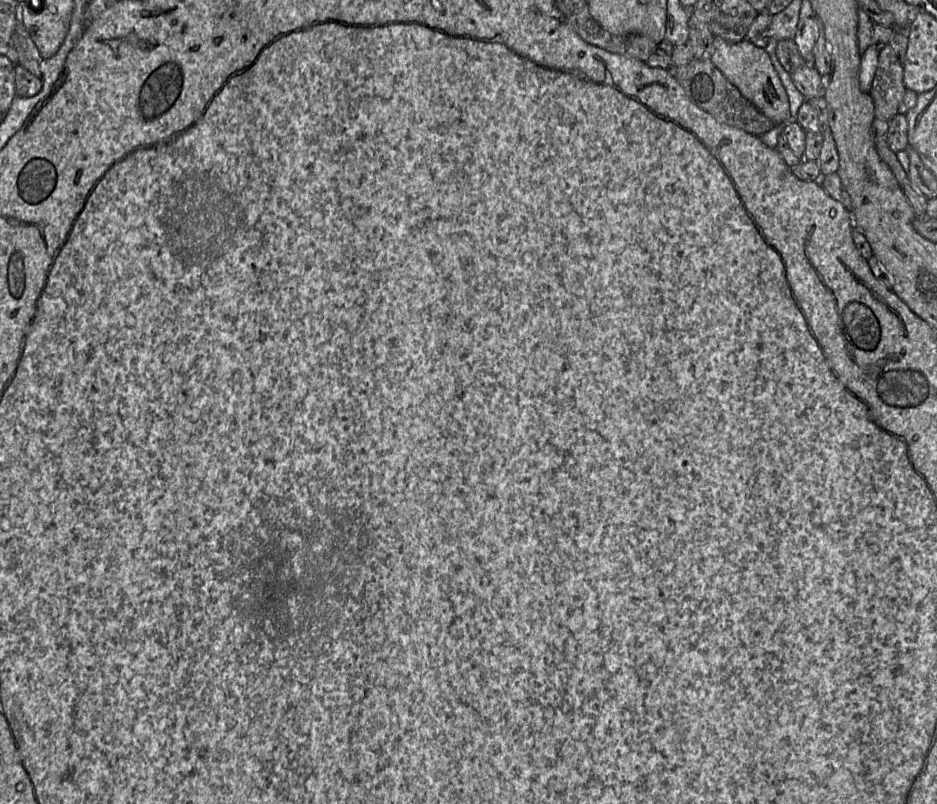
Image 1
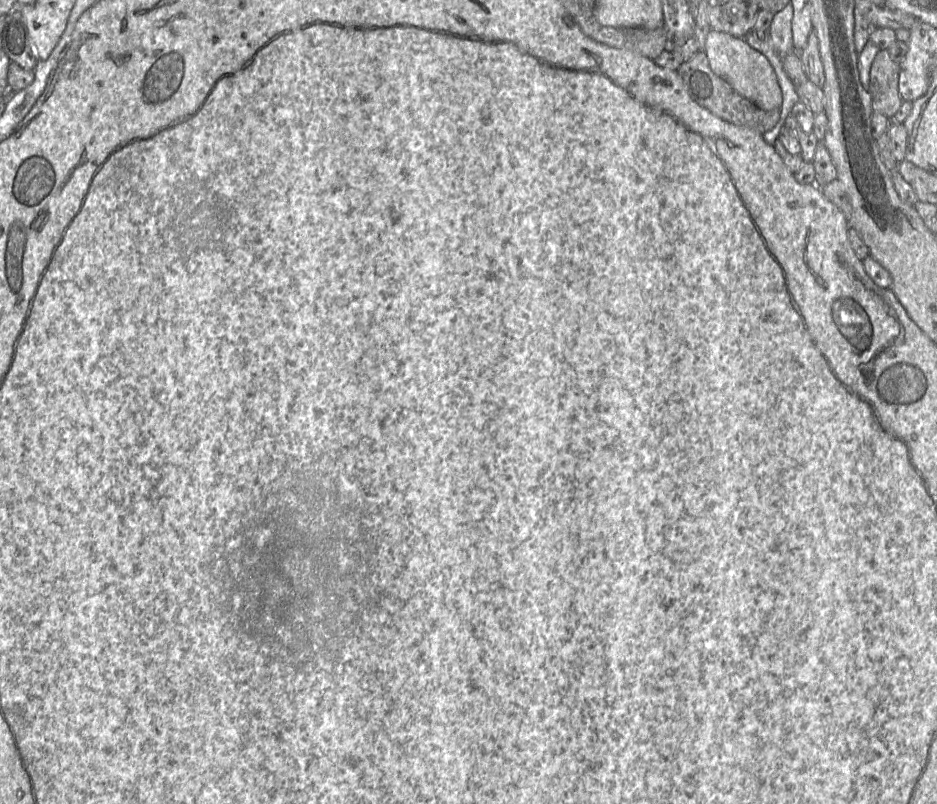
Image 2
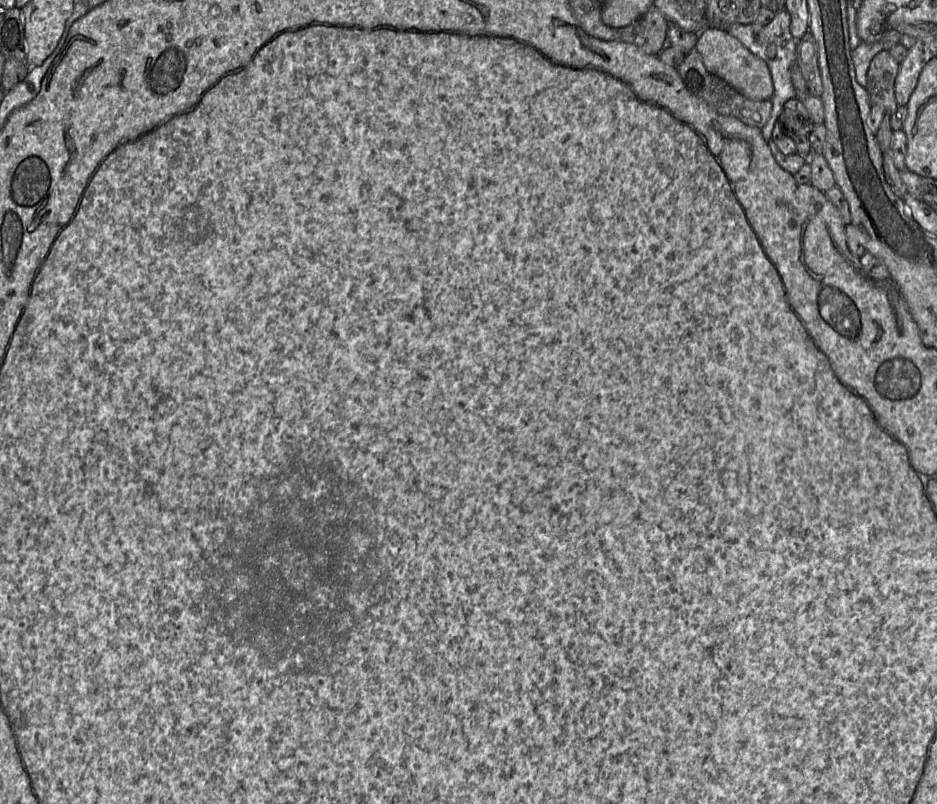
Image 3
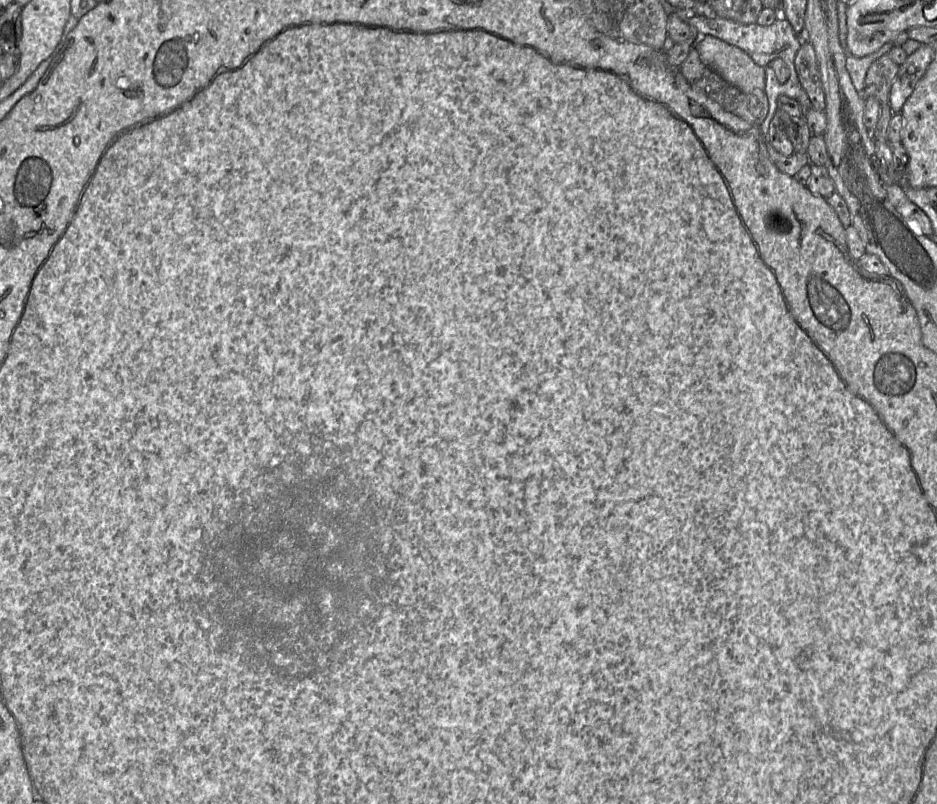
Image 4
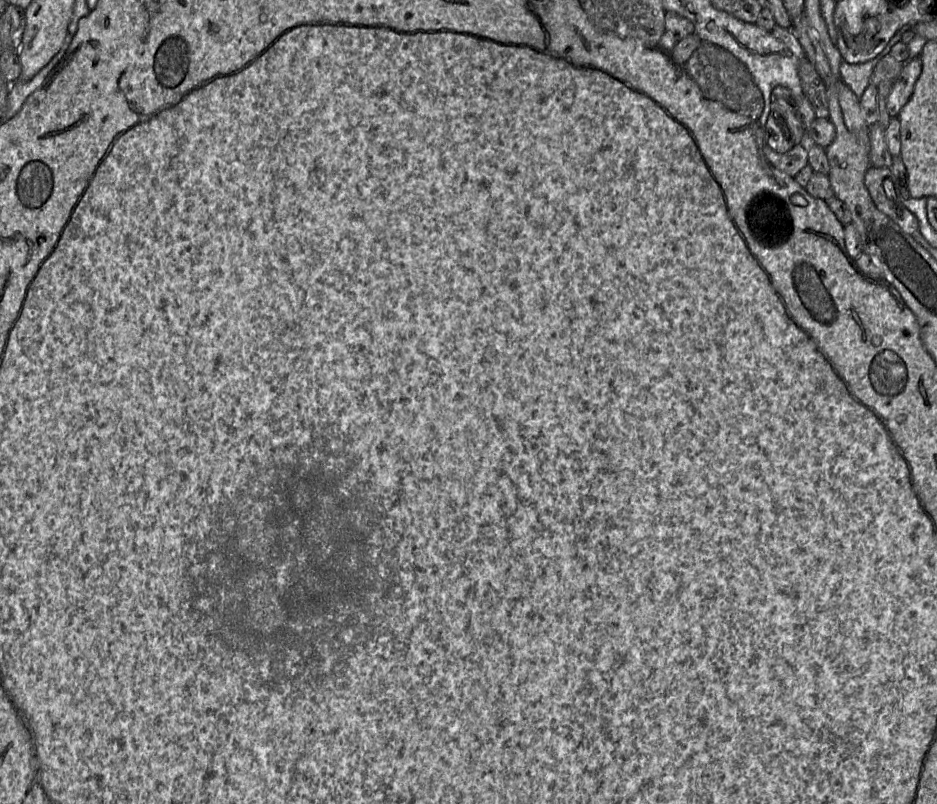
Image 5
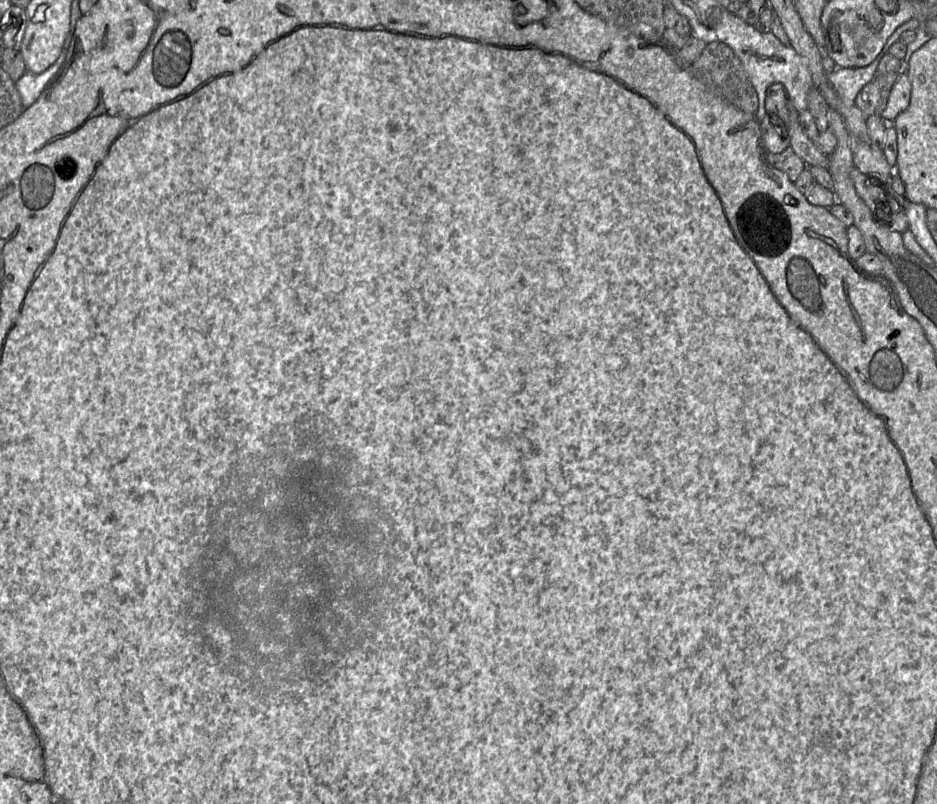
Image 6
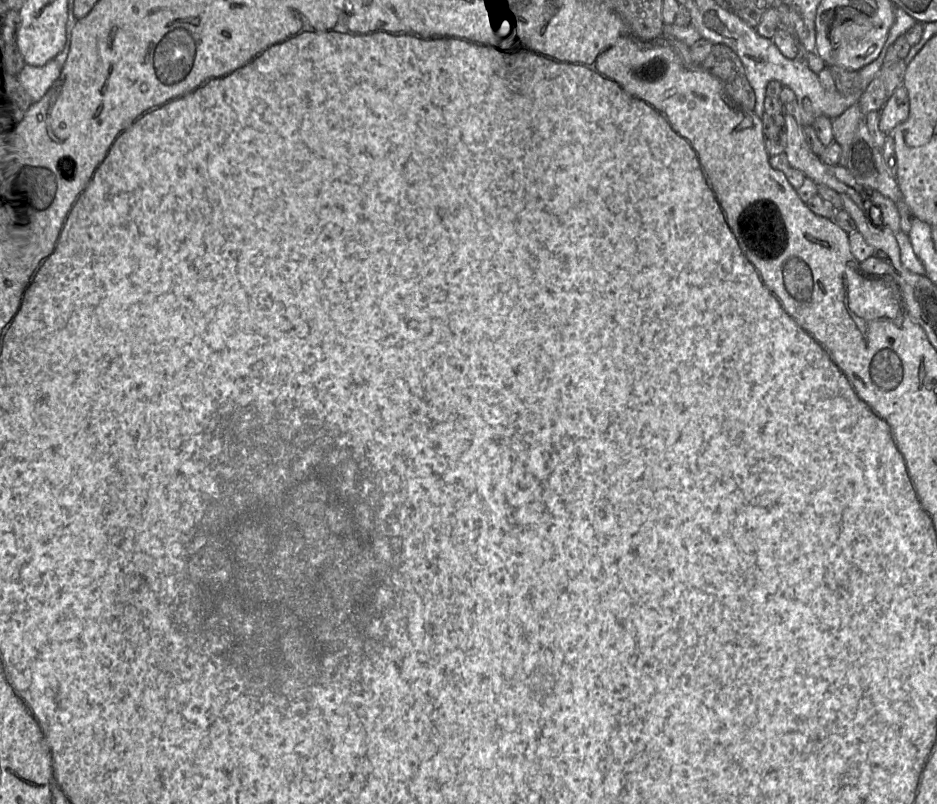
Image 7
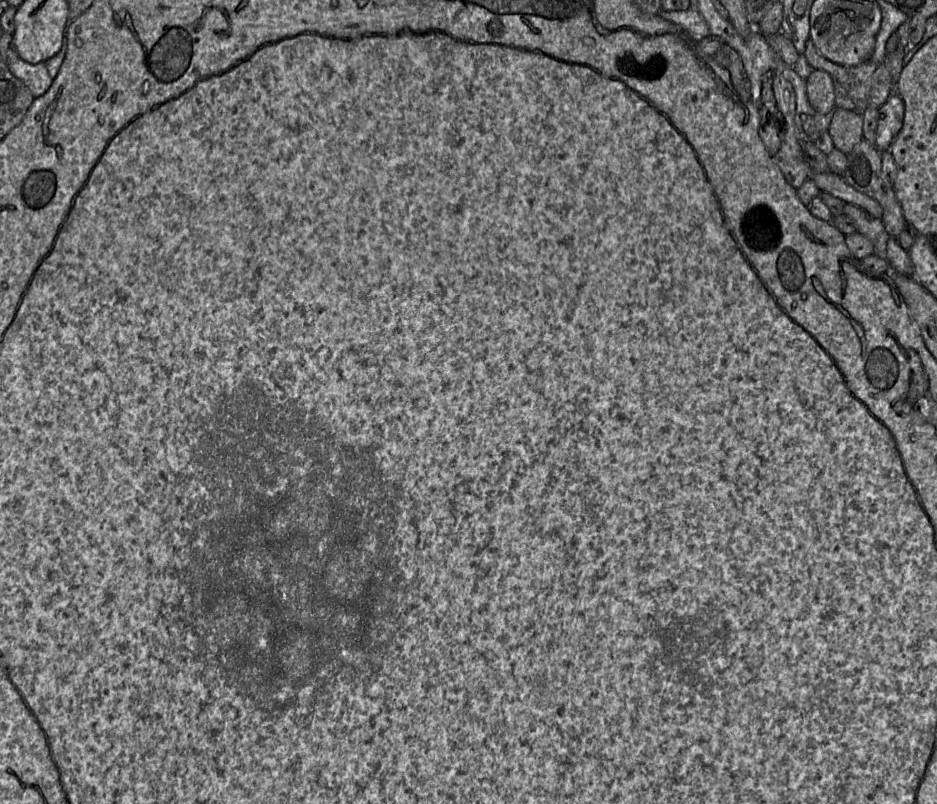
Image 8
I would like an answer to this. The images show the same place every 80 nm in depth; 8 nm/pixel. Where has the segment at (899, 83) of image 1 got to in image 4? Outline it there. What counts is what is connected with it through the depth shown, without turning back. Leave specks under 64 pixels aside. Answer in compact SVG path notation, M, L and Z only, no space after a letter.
M888 55L880 57L872 63L867 72L865 90L862 95L865 97L873 97L880 104L889 103L891 87L899 69L900 66Z

